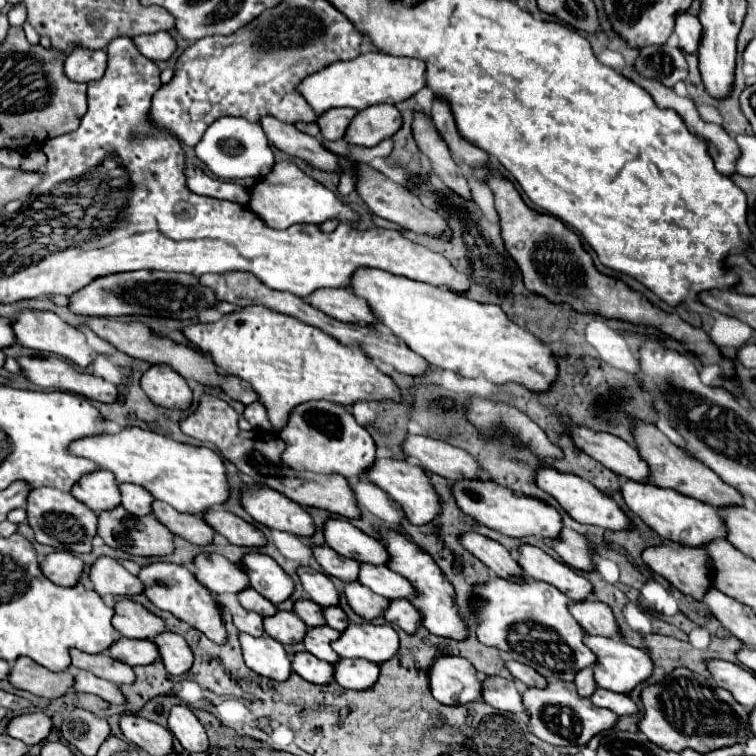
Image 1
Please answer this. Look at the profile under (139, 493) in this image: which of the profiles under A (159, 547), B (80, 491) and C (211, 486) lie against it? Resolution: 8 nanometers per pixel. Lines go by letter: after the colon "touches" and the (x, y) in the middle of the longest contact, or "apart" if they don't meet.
A: touches (135, 514)
B: touches (120, 494)
C: touches (141, 486)

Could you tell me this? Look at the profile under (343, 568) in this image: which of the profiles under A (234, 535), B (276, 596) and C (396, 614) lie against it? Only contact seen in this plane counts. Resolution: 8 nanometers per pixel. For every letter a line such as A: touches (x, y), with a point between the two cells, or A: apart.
A: apart
B: apart
C: apart

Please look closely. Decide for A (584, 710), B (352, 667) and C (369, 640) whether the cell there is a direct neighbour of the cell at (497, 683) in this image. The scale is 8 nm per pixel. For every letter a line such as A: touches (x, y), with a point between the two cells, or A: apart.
A: touches (523, 704)
B: apart
C: apart

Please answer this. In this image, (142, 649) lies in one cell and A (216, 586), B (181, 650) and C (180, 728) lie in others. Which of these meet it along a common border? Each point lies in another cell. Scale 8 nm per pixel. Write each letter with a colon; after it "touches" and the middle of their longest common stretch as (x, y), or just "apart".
A: apart
B: touches (157, 648)
C: apart

